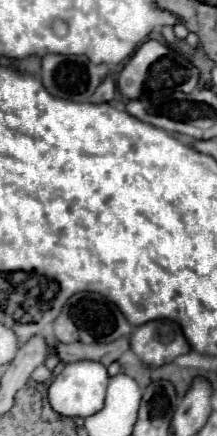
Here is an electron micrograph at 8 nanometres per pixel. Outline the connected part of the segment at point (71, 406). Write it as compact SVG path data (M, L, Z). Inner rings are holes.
M74 361L66 363L64 369L54 377L50 389L48 389L48 399L54 411L66 417L88 417L90 413L96 413L104 405L104 395L106 395L106 385L108 385L108 373L106 367L98 361Z

